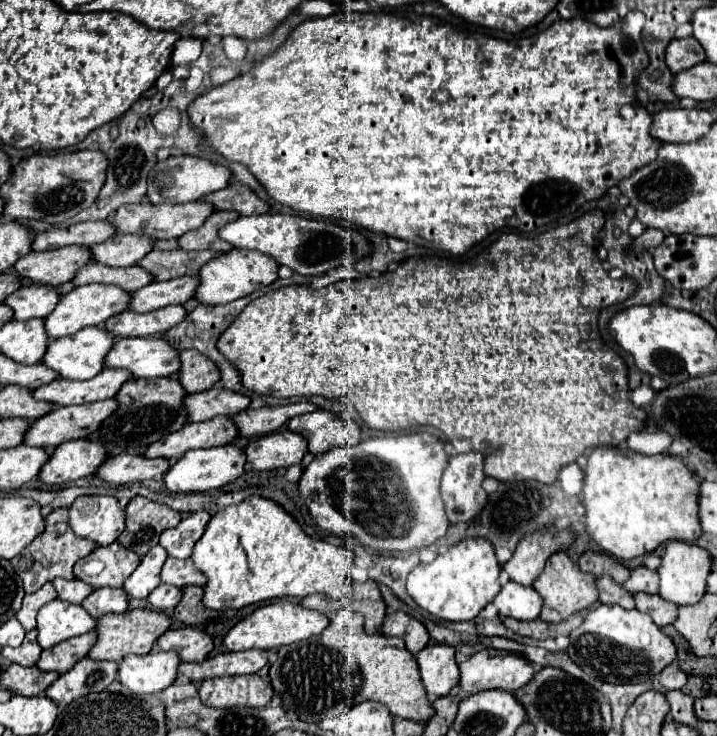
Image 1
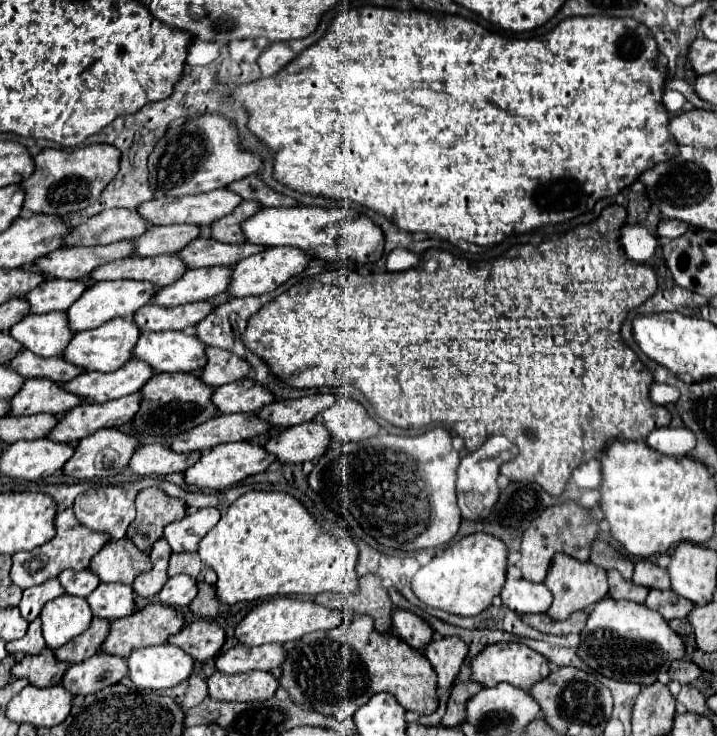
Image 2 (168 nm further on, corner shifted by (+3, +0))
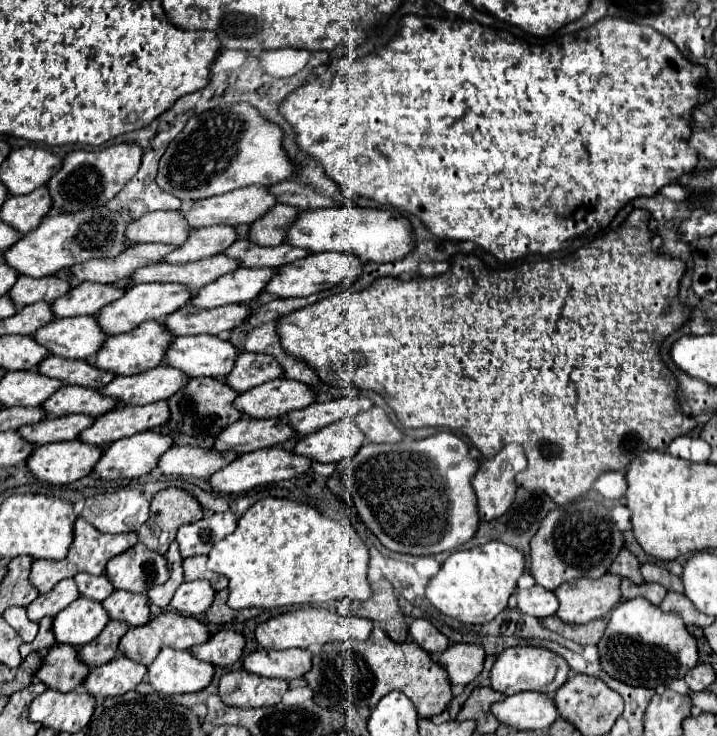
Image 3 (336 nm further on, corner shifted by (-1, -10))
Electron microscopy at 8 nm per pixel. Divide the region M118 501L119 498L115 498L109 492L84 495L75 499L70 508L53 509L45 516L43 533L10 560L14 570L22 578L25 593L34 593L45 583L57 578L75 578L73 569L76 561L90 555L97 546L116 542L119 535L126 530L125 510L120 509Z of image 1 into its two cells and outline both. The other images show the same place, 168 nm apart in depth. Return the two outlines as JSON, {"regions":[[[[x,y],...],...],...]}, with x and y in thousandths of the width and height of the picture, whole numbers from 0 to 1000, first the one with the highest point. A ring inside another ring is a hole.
{"regions":[[[[152,668],[137,673],[117,673],[105,678],[96,690],[98,716],[109,730],[127,732],[134,742],[148,742],[162,736],[176,720],[174,693],[167,692],[166,677]]],[[[79,690],[63,701],[60,724],[47,731],[45,739],[15,760],[14,765],[25,783],[31,785],[35,806],[43,807],[75,787],[99,788],[105,785],[102,773],[106,762],[126,754],[134,743],[127,732],[109,730],[103,726],[103,720],[98,716],[96,690]]]]}

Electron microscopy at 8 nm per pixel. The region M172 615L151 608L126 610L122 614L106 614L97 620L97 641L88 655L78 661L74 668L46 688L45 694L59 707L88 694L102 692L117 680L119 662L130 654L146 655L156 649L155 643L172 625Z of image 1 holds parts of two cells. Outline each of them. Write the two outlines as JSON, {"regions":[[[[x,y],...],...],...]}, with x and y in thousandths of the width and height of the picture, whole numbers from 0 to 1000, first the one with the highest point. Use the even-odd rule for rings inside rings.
{"regions":[[[[211,826],[176,829],[170,834],[148,834],[135,842],[135,871],[121,893],[134,898],[170,899],[181,889],[204,890],[218,882],[216,874],[240,849],[240,836]]],[[[117,893],[103,908],[64,935],[63,943],[82,961],[95,959],[99,952],[123,943],[142,940],[153,928],[163,924],[166,899],[134,898]]]]}

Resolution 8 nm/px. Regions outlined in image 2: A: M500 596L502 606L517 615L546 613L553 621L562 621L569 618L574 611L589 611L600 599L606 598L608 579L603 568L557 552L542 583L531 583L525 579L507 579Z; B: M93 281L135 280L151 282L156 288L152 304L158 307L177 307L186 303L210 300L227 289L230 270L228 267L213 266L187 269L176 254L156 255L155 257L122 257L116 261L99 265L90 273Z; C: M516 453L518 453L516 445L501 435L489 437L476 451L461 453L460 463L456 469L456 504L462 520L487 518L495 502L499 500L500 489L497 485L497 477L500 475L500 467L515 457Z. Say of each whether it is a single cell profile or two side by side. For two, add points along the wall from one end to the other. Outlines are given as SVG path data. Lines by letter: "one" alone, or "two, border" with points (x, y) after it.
A: two, border (542, 582), (552, 596), (552, 602), (546, 612)
B: two, border (187, 270), (170, 283), (156, 288)
C: one

